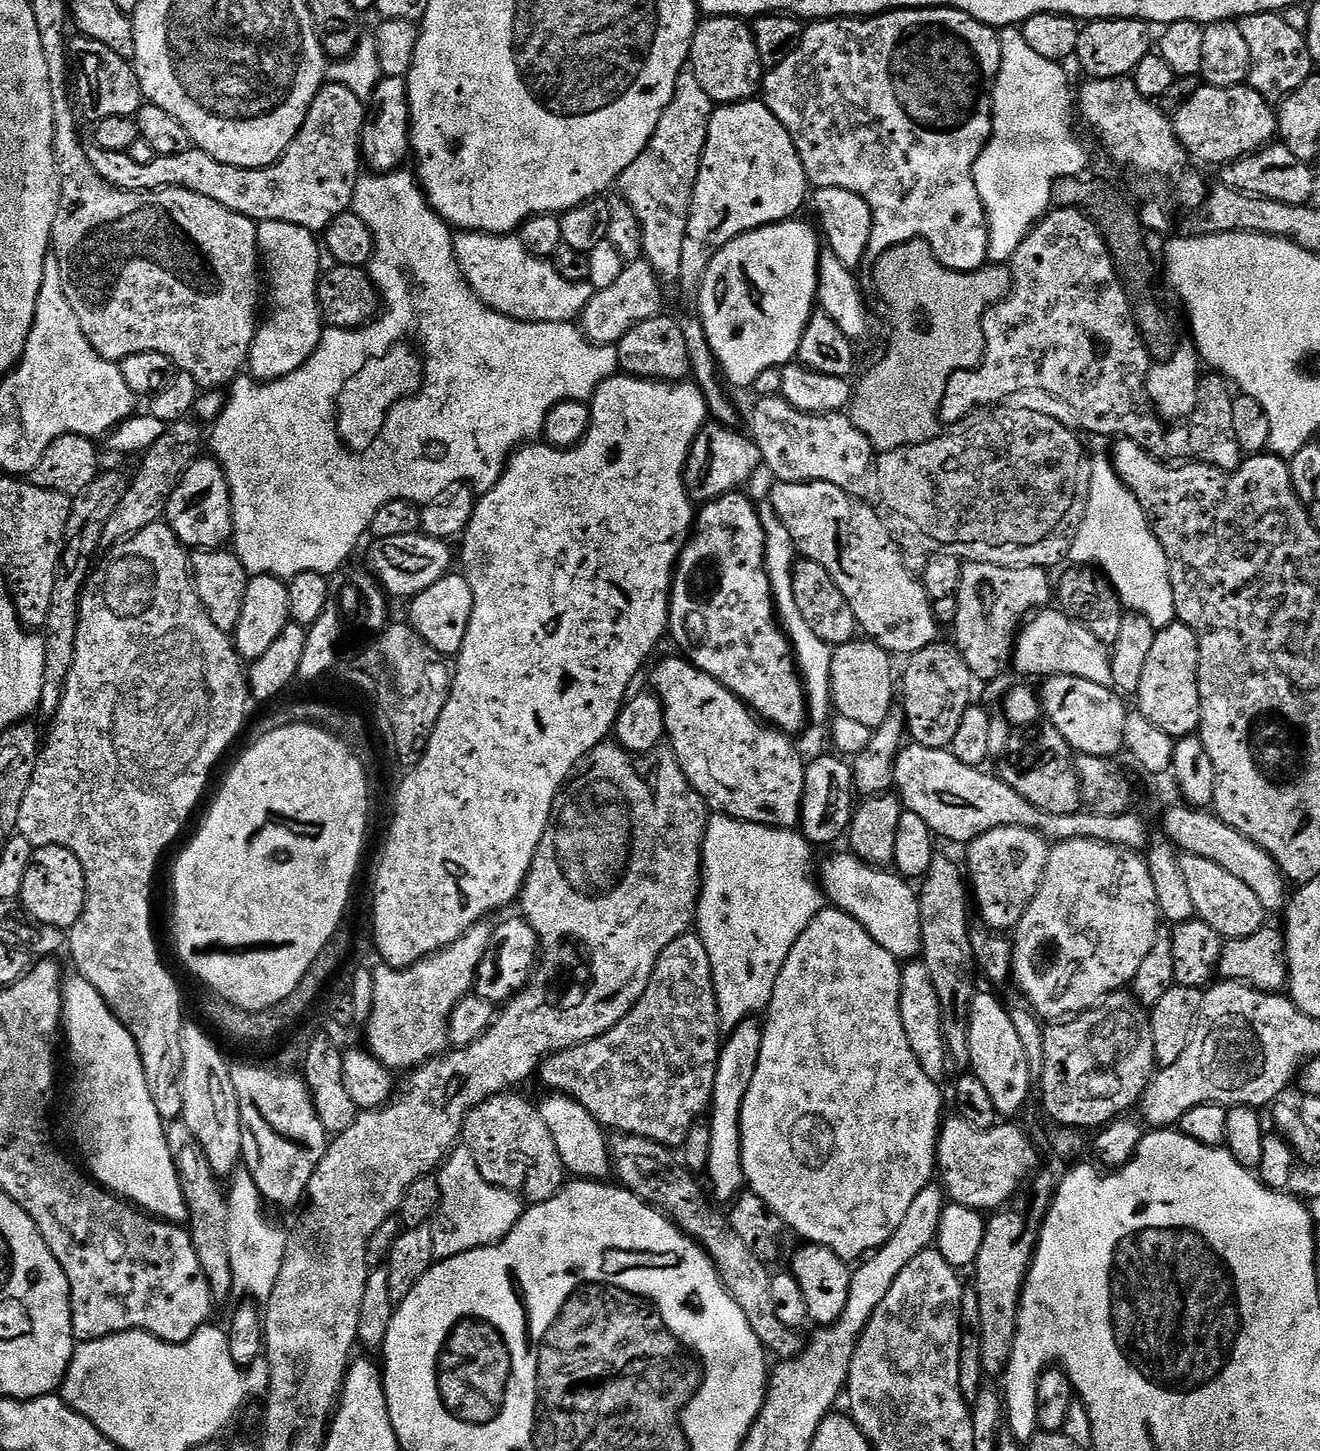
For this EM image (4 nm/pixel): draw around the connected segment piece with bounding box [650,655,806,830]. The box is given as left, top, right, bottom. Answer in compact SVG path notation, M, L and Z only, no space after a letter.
M679 655L668 656L652 672L651 691L660 699L664 711L664 734L676 756L682 774L713 813L745 820L748 824L767 824L769 828L795 829L800 822L800 803L804 793L806 760L796 753L791 739L761 723L755 712L743 704L726 686L694 667Z

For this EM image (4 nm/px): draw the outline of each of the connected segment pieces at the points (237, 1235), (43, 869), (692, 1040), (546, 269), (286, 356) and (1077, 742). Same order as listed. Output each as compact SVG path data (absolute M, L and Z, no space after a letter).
M246 1168L237 1169L230 1178L226 1192L228 1197L230 1268L233 1271L233 1295L266 1302L274 1285L278 1282L285 1252L288 1249L289 1235L274 1228L262 1214L264 1201L254 1178Z
M45 844L33 851L32 861L26 870L26 882L22 882L18 899L38 922L71 930L84 913L87 897L86 874L82 870L82 862L78 862L70 850L57 844Z
M685 934L679 936L674 942L670 942L670 946L666 946L666 950L662 950L662 954L654 966L654 974L650 978L642 998L638 998L638 1002L630 1010L630 1014L626 1014L626 1018L622 1018L620 1024L615 1024L606 1034L602 1034L598 1038L588 1040L584 1044L576 1044L572 1048L567 1048L561 1052L556 1052L553 1056L549 1056L538 1069L538 1080L540 1076L541 1082L546 1087L552 1088L548 1090L553 1093L578 1101L599 1122L601 1129L609 1130L608 1128L613 1128L611 1130L613 1133L646 1138L650 1142L663 1144L666 1148L676 1150L679 1149L679 1144L687 1142L688 1131L695 1126L696 1119L704 1111L707 1113L713 1107L712 1095L716 1092L716 1075L720 1072L720 1035L722 1035L720 1011L716 1001L716 987L712 977L710 958L706 954L706 946L700 941L699 935Z
M461 231L455 237L454 243L460 272L466 278L468 285L475 290L476 297L495 312L501 312L503 316L525 320L531 324L567 324L575 321L583 313L584 307L594 295L591 283L579 284L573 280L564 280L551 259L530 254L520 241L519 235L495 236L489 232Z
M277 220L263 221L257 227L256 237L262 264L266 269L266 316L268 312L268 320L259 321L256 337L248 355L248 364L250 369L252 368L253 374L251 373L251 375L257 381L271 382L303 368L306 361L315 354L316 348L320 344L320 337L325 331L326 325L320 315L320 303L318 302L318 286L322 275L322 267L320 268L322 244L317 233L311 232L309 228Z
M1066 675L1047 677L1041 684L1042 690L1039 689L1038 692L1041 709L1071 751L1105 760L1121 753L1128 708L1124 706L1125 699L1117 691Z

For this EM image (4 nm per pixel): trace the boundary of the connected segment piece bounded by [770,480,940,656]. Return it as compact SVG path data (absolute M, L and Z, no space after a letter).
M802 481L800 484L790 483L773 483L772 484L772 497L770 497L770 503L773 510L777 512L778 518L785 524L787 530L790 532L790 538L793 539L793 546L795 551L799 553L805 560L813 560L818 562L822 566L822 570L826 570L826 574L830 574L830 578L834 578L834 586L838 586L838 590L842 594L842 598L846 602L850 602L850 610L854 610L854 616L857 623L857 627L876 644L882 646L891 655L909 656L916 653L918 650L924 649L926 646L935 643L938 639L938 627L940 627L939 621L936 620L932 612L932 600L926 594L923 583L919 579L916 580L912 577L912 572L909 565L906 563L906 559L903 553L900 551L898 544L892 540L891 533L888 532L886 526L883 524L882 518L879 517L877 509L873 507L871 503L860 505L855 504L851 500L849 493L836 485L831 485L830 482L820 481Z

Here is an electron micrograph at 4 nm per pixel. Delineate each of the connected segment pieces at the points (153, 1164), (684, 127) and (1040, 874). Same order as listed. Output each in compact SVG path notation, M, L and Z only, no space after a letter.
M79 974L73 977L73 980L71 977L64 981L62 1036L66 1044L68 1040L68 1060L76 1071L76 1085L72 1088L72 1116L76 1119L76 1136L88 1163L87 1171L101 1188L131 1202L145 1213L169 1222L187 1217L188 1205L184 1203L182 1186L176 1173L174 1152L168 1149L168 1136L164 1133L166 1121L154 1107L154 1098L150 1098L150 1086L146 1086L146 1070L142 1066L138 1046L130 1030L126 1030L123 1022L112 1013L92 983Z
M690 70L681 72L674 98L666 106L646 150L626 166L618 181L624 201L638 214L638 222L644 231L643 259L652 265L664 282L680 279L682 242L686 238L692 195L713 111L712 99L706 90L702 90L696 75Z
M1028 828L990 830L967 845L966 880L974 908L984 919L983 927L996 934L1008 934L1024 917L1032 899L1038 894L1046 870L1049 841Z

